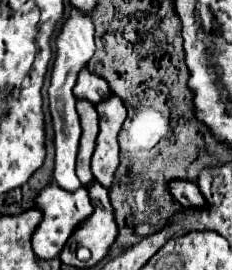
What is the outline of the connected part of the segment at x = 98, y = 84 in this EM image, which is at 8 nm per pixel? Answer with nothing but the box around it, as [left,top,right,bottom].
[73,66,111,104]

